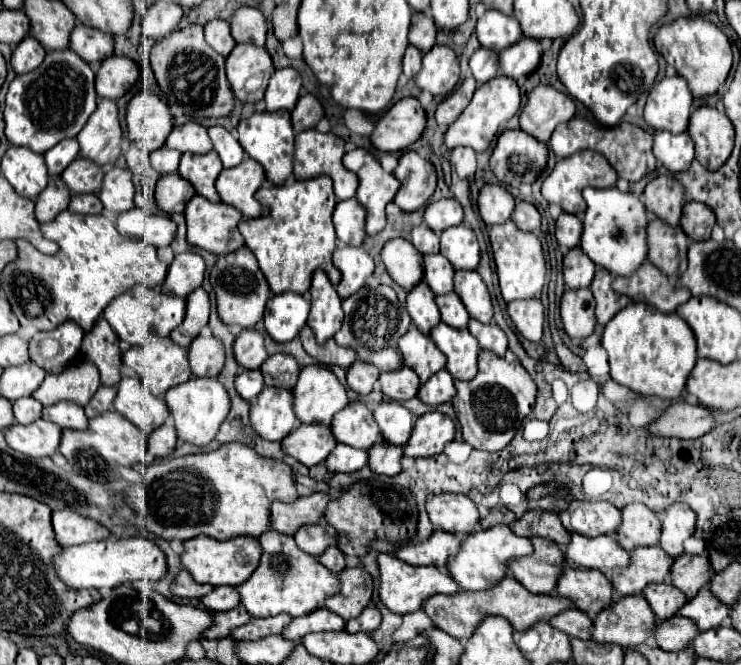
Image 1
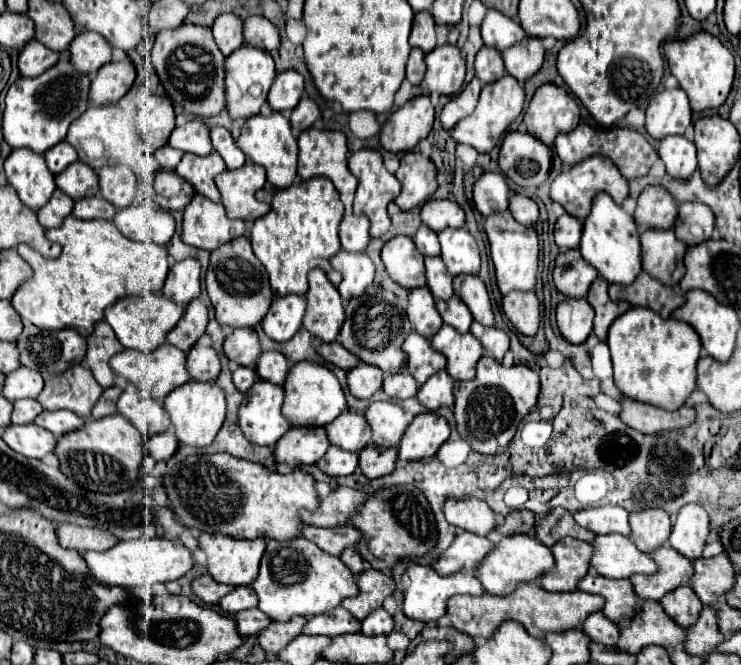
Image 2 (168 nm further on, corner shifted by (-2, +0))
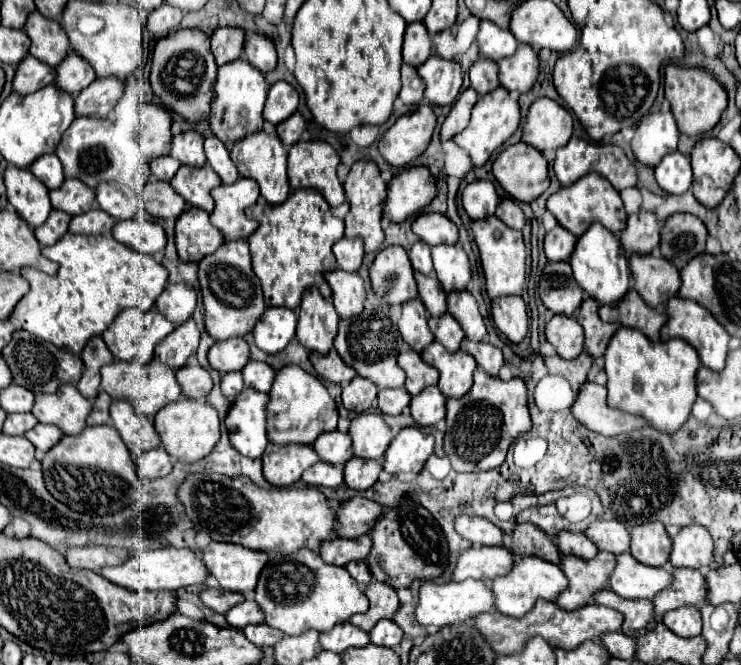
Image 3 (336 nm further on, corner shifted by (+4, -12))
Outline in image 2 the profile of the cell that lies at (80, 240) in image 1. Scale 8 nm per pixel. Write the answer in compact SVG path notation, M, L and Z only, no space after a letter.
M67 216L59 228L45 230L45 236L51 242L61 244L63 252L59 258L41 258L37 250L33 250L27 244L19 244L17 252L19 256L33 268L33 276L25 280L17 292L13 294L11 302L13 308L19 312L19 316L37 328L43 330L61 330L61 328L79 328L79 332L87 338L93 332L95 322L103 320L103 310L113 304L115 300L129 296L129 294L143 294L143 292L159 292L163 288L163 282L167 278L169 260L165 246L159 244L145 244L145 242L133 242L125 238L117 226L109 220L79 220L75 216Z

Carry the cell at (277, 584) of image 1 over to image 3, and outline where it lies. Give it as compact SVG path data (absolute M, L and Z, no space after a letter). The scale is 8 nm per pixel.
M301 548L291 556L273 554L259 576L255 602L265 612L265 624L289 636L299 636L307 630L327 632L335 624L369 608L369 600L355 578L345 568L323 562L323 558L309 548Z

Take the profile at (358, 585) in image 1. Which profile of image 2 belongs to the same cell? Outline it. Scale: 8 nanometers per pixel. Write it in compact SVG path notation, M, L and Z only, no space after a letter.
M365 570L355 576L359 594L353 598L345 598L341 606L349 610L357 620L363 620L369 612L381 608L381 602L385 596L389 596L395 590L395 582L391 576L385 576L379 570Z

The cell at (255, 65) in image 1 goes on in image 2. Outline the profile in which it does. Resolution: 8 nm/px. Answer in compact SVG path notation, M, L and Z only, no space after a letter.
M243 44L225 60L225 88L227 88L227 112L233 120L259 114L261 104L267 100L267 92L275 78L275 64L269 52Z

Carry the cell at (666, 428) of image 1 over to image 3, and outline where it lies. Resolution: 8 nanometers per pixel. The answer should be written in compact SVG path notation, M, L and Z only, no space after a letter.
M585 382L579 388L577 400L571 406L573 418L579 424L583 424L585 428L589 428L593 432L599 432L603 436L627 434L627 432L633 432L635 428L645 426L645 420L609 408L605 398L607 398L607 388L605 386Z

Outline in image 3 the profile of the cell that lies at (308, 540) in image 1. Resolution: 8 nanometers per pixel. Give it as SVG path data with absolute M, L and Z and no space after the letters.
M367 534L361 538L353 538L353 540L335 538L335 540L323 542L319 548L319 554L329 564L345 566L351 560L365 560L371 546L373 546L373 542L371 542L371 536L367 536Z

